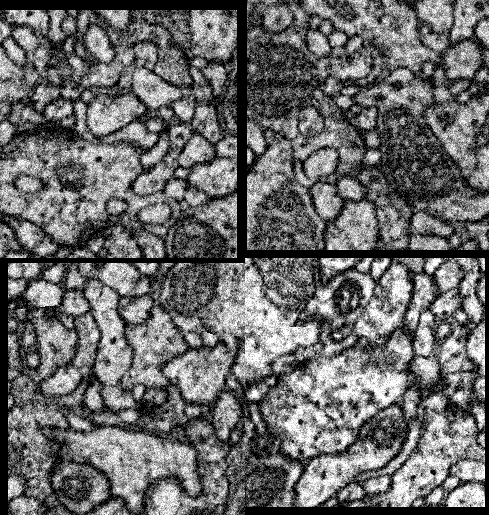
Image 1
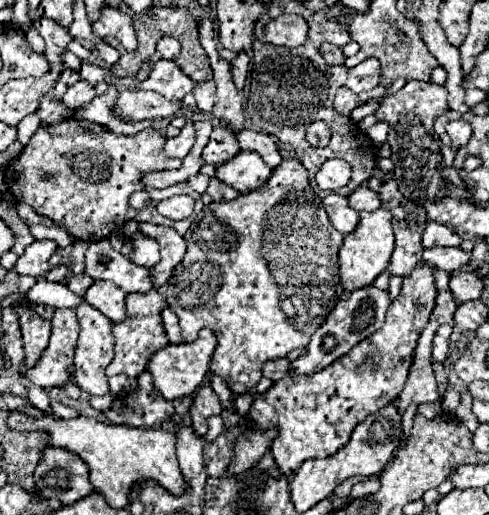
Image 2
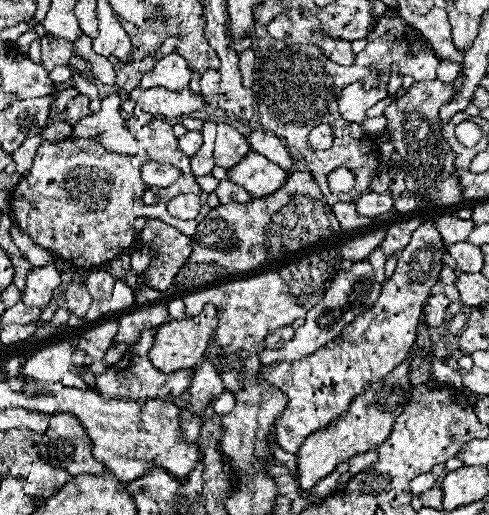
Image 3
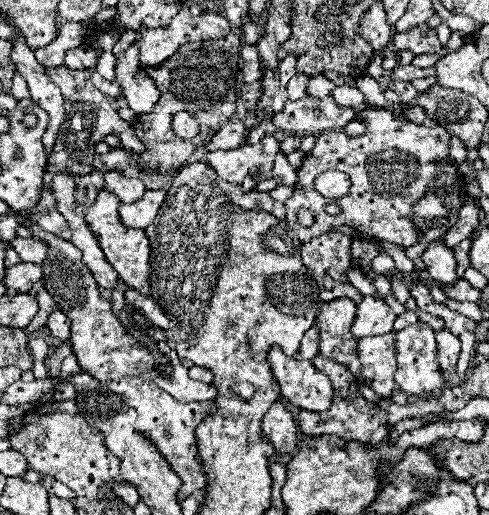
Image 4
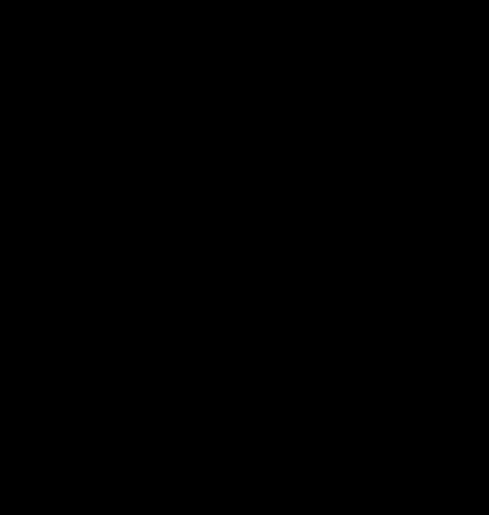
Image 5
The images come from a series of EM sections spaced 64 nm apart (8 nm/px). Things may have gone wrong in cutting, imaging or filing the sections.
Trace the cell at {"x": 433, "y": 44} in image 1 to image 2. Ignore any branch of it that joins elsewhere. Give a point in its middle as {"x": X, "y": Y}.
{"x": 420, "y": 4}

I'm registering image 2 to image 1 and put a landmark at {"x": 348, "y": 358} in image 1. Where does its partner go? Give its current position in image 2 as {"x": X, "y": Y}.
{"x": 338, "y": 364}

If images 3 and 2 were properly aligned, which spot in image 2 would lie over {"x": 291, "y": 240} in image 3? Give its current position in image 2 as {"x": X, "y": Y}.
{"x": 282, "y": 232}

